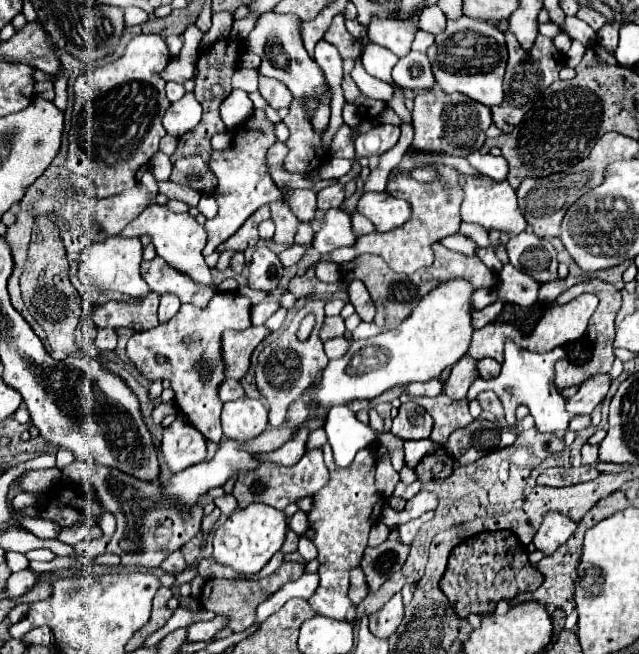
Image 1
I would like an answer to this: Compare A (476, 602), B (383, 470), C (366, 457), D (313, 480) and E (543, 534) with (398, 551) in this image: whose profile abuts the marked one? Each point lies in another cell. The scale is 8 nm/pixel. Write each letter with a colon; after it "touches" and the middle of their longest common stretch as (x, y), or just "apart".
A: apart
B: apart
C: touches (362, 556)
D: apart
E: apart

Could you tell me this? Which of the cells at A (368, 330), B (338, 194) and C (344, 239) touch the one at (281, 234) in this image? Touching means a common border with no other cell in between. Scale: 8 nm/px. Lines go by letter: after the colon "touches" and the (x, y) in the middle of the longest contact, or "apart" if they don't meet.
A: apart
B: apart
C: apart

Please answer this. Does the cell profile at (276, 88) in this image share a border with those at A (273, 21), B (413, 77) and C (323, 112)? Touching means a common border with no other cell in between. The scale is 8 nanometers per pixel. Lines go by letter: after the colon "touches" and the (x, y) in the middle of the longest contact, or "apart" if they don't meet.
A: touches (279, 82)
B: apart
C: apart

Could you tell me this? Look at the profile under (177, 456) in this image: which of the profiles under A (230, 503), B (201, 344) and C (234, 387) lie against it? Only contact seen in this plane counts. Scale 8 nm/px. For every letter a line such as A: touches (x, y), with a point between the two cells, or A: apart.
A: apart
B: touches (198, 430)
C: apart

